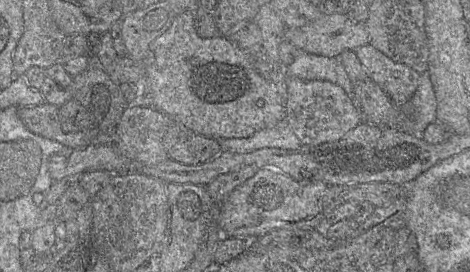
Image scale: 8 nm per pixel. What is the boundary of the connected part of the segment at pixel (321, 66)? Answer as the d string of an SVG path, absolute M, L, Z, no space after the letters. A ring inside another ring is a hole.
M298 51L298 56L286 68L286 77L333 82L342 87L352 100L354 100L352 82L339 56L326 57Z

